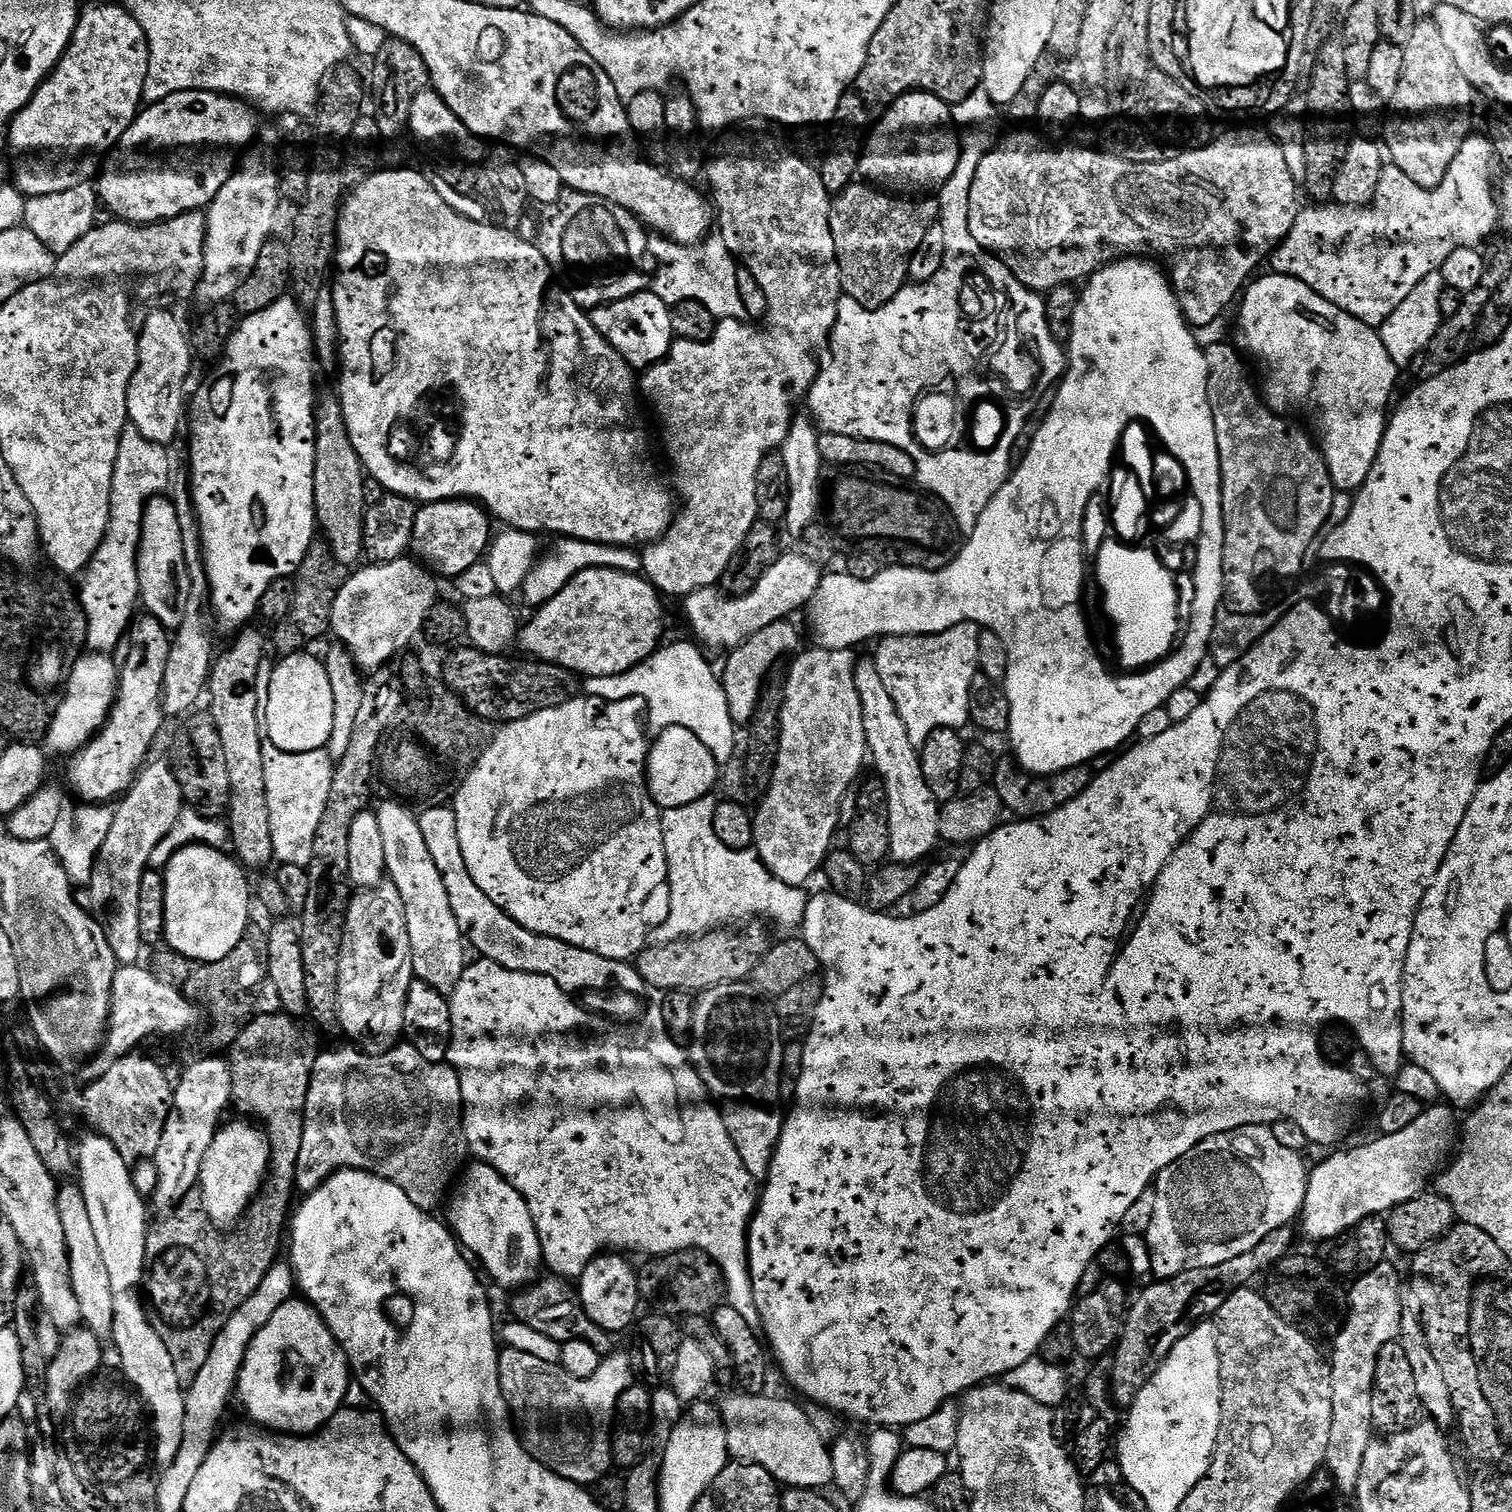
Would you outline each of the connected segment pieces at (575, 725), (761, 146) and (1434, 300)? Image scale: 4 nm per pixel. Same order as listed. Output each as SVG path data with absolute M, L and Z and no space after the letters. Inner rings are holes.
M581 694L562 706L530 714L530 718L511 720L497 731L482 758L478 758L474 770L470 770L470 774L457 790L454 801L462 858L466 858L466 870L470 870L470 878L478 882L478 890L482 890L482 894L486 894L486 898L490 898L494 906L510 914L514 922L526 926L526 930L558 938L570 946L602 954L602 958L611 960L631 961L644 951L649 943L650 931L649 925L644 925L644 907L659 888L661 891L665 887L668 879L666 846L662 834L662 809L652 801L652 796L648 793L646 769L650 736L646 731L645 716L645 702L640 697L626 698L624 701L606 701L600 697Z
M740 132L724 148L724 153L716 161L709 163L706 168L706 181L712 187L711 201L714 208L720 211L720 228L718 235L726 242L726 246L732 251L733 256L741 265L748 267L748 272L753 276L755 287L761 288L766 294L768 311L766 315L765 328L755 328L757 326L752 322L744 320L723 320L721 319L716 326L716 332L710 340L682 340L677 339L672 345L668 355L658 364L652 365L639 377L638 388L642 393L643 399L652 403L654 411L660 415L660 424L664 427L664 444L668 447L668 456L672 459L672 472L676 475L675 491L684 499L684 509L675 513L672 525L668 527L668 533L661 539L647 545L644 552L643 575L651 584L656 587L657 592L665 597L677 596L683 598L689 596L691 592L697 592L703 588L711 588L719 585L724 579L724 572L730 566L738 546L750 534L750 530L758 522L758 466L767 456L773 455L781 447L784 439L787 438L794 417L792 410L792 399L795 396L800 398L807 397L808 391L814 386L816 375L819 374L822 367L822 360L816 355L820 348L829 347L832 331L838 318L838 306L842 289L840 287L840 267L838 258L834 250L834 234L830 234L830 210L832 209L832 200L822 186L822 178L819 171L809 161L797 156L795 151L790 150L776 136L771 136L768 132Z
M1469 134L1462 142L1462 150L1454 154L1446 178L1442 178L1436 188L1418 186L1410 182L1402 170L1386 166L1382 178L1378 178L1378 190L1372 203L1363 208L1343 208L1335 202L1305 207L1297 215L1290 234L1270 257L1271 271L1275 275L1293 276L1306 282L1310 290L1322 294L1322 298L1346 310L1346 314L1378 329L1386 354L1394 358L1400 370L1407 369L1414 358L1423 354L1426 346L1430 346L1430 338L1440 329L1442 317L1438 298L1444 289L1444 279L1439 272L1442 262L1446 262L1454 250L1483 245L1483 240L1498 228L1500 206L1494 188L1492 192L1494 149L1487 135L1476 135Z

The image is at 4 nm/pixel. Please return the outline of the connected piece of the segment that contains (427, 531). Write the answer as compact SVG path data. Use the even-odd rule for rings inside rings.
M455 500L423 505L416 513L413 553L438 576L461 576L487 553L492 541L490 522L489 513L473 501Z

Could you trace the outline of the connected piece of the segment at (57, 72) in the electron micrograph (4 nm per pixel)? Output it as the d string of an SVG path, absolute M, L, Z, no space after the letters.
M119 3L116 4L100 4L97 8L85 7L81 11L72 41L56 63L56 69L43 80L32 101L7 125L9 149L13 153L25 152L32 156L32 168L18 169L14 180L15 187L25 197L58 194L67 188L91 181L97 175L102 154L115 148L122 134L126 134L141 111L144 83L150 66L150 50L142 26L131 12Z

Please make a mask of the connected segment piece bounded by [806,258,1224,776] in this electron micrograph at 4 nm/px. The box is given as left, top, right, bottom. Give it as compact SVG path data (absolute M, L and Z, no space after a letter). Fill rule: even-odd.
M1125 258L1116 261L1114 264L1105 264L1093 276L1089 276L1083 285L1080 301L1072 315L1072 337L1066 341L1066 356L1068 361L1066 371L1063 373L1063 376L1065 375L1064 381L1061 382L1060 389L1057 390L1056 397L1052 400L1052 409L1049 410L1048 417L1041 422L1040 429L1037 430L1036 437L1033 438L1032 445L1028 448L1028 453L1021 460L1019 457L1018 463L1009 475L1007 482L1000 487L998 494L994 494L990 506L986 506L986 510L982 510L982 518L978 518L978 526L967 537L959 554L946 567L929 570L927 568L888 566L869 580L859 580L843 571L840 571L841 573L836 572L833 576L825 575L820 581L811 604L806 609L808 624L812 627L813 638L816 639L813 640L815 647L826 650L855 649L856 644L862 643L863 640L874 639L873 641L875 641L877 638L885 636L933 636L942 630L950 630L950 626L955 624L978 624L981 629L998 634L998 638L1002 638L1002 642L1006 642L1008 647L1008 669L1002 685L1010 702L1010 726L1006 736L1007 739L1012 739L1013 754L1011 753L1011 755L1014 757L1015 763L1025 772L1031 772L1033 776L1053 776L1054 773L1067 768L1079 768L1087 765L1096 756L1101 756L1104 752L1117 751L1121 747L1119 744L1125 743L1124 745L1127 745L1136 736L1136 727L1138 722L1142 722L1142 717L1145 714L1150 714L1150 710L1165 707L1170 694L1187 685L1189 678L1194 674L1194 670L1198 670L1198 666L1209 655L1208 643L1214 630L1216 613L1221 611L1224 600L1224 515L1222 514L1222 490L1220 489L1218 438L1214 430L1214 414L1210 410L1210 398L1208 397L1208 367L1204 357L1204 348L1197 333L1193 331L1184 318L1184 311L1180 309L1180 304L1176 301L1176 293L1172 290L1172 282L1166 275L1165 269L1159 263L1148 258Z

